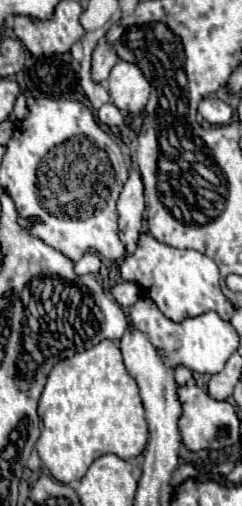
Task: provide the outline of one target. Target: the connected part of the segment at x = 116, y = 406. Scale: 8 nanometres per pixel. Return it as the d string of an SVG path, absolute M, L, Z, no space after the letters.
M112 340L74 354L54 366L38 402L42 432L36 442L40 460L50 474L70 484L86 474L94 458L116 454L122 460L136 458L148 442L148 426L134 378L126 372L122 352Z

